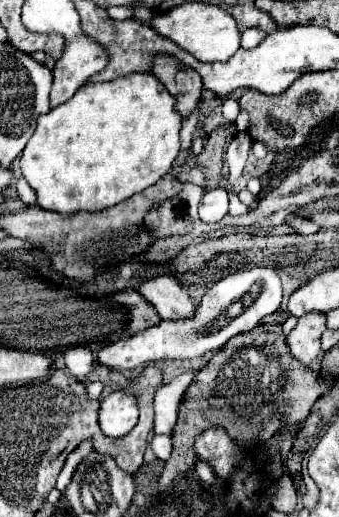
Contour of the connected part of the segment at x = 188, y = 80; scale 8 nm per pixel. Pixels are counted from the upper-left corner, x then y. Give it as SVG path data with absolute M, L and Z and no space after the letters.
M157 53L151 61L151 75L155 75L175 95L175 109L187 117L201 97L201 77L195 69L183 65L177 57Z

